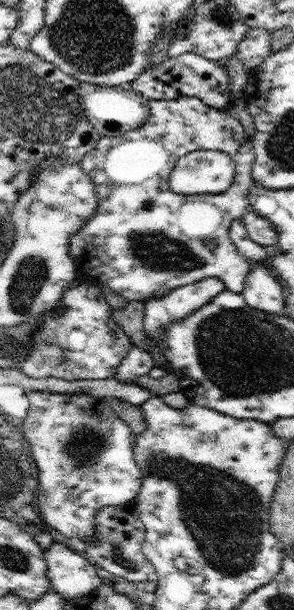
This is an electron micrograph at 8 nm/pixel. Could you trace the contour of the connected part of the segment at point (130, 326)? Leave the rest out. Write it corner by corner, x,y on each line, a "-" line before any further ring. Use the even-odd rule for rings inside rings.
133,300
126,309
111,309
112,318
129,332
132,346
137,346
143,351
149,348
149,336
144,328
145,302
145,300

